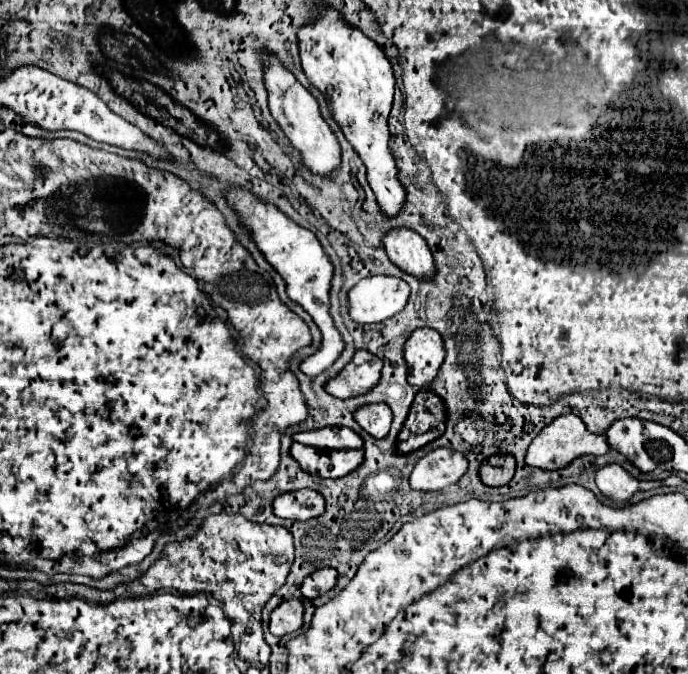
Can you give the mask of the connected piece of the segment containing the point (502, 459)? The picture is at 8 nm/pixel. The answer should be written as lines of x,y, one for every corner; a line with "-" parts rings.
493,455
481,463
481,481
489,487
507,485
515,475
515,459
511,455

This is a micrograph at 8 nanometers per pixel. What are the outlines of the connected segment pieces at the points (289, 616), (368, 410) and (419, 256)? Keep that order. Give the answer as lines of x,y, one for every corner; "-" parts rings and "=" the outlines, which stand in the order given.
299,599
283,601
273,613
271,613
271,623
269,629
273,635
283,637
287,633
297,631
303,625
303,605
=
373,403
373,405
365,405
361,409
357,409
355,413
355,421
373,437
381,439
389,433
391,427
391,411
385,403
=
411,229
389,231
383,239
389,259
405,273
419,281
431,281
435,275
435,261
425,239

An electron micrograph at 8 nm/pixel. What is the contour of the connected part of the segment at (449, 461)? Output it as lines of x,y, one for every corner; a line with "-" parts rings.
449,447
433,449
411,473
411,487
417,491
439,491
457,483
469,467
463,453

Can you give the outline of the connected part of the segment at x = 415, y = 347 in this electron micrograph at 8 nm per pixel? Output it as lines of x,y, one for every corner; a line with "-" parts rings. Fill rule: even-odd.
421,327
413,331
413,335
405,343
405,361
409,367
407,381
417,389
429,387
429,383
433,383
433,379
437,377
443,359
443,339
435,329

